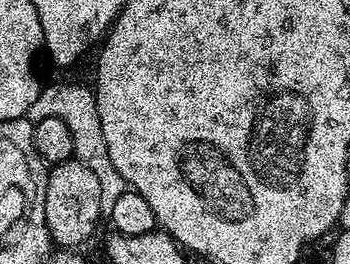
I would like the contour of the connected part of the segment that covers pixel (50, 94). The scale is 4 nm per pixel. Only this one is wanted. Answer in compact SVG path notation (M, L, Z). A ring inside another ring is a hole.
M52 84L49 88L48 85L41 87L40 96L34 102L34 106L30 106L27 119L35 122L42 119L43 116L62 118L62 122L66 122L70 134L78 142L92 140L89 144L81 143L79 145L78 158L98 178L98 187L102 190L101 217L111 217L114 202L118 202L118 198L122 198L126 185L122 174L118 174L118 170L114 170L114 162L110 162L110 150L106 150L106 142L102 140L102 118L98 118L98 106L93 89L91 87L83 88L80 84Z

